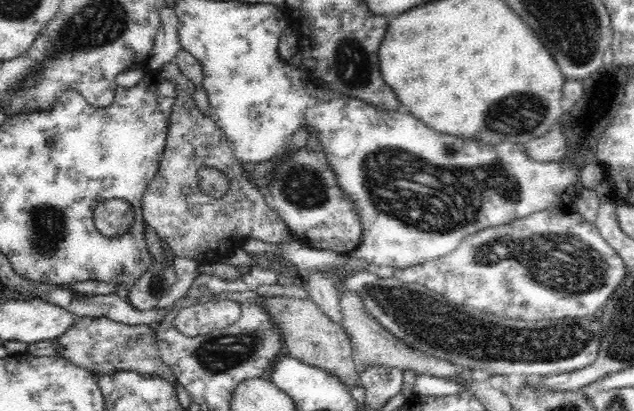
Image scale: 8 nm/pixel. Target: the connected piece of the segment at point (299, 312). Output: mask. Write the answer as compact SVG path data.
M272 296L263 297L260 304L269 312L271 323L279 327L279 333L285 343L285 352L288 355L337 376L350 390L359 386L360 375L355 370L352 347L346 330L342 325L331 321L313 299Z

